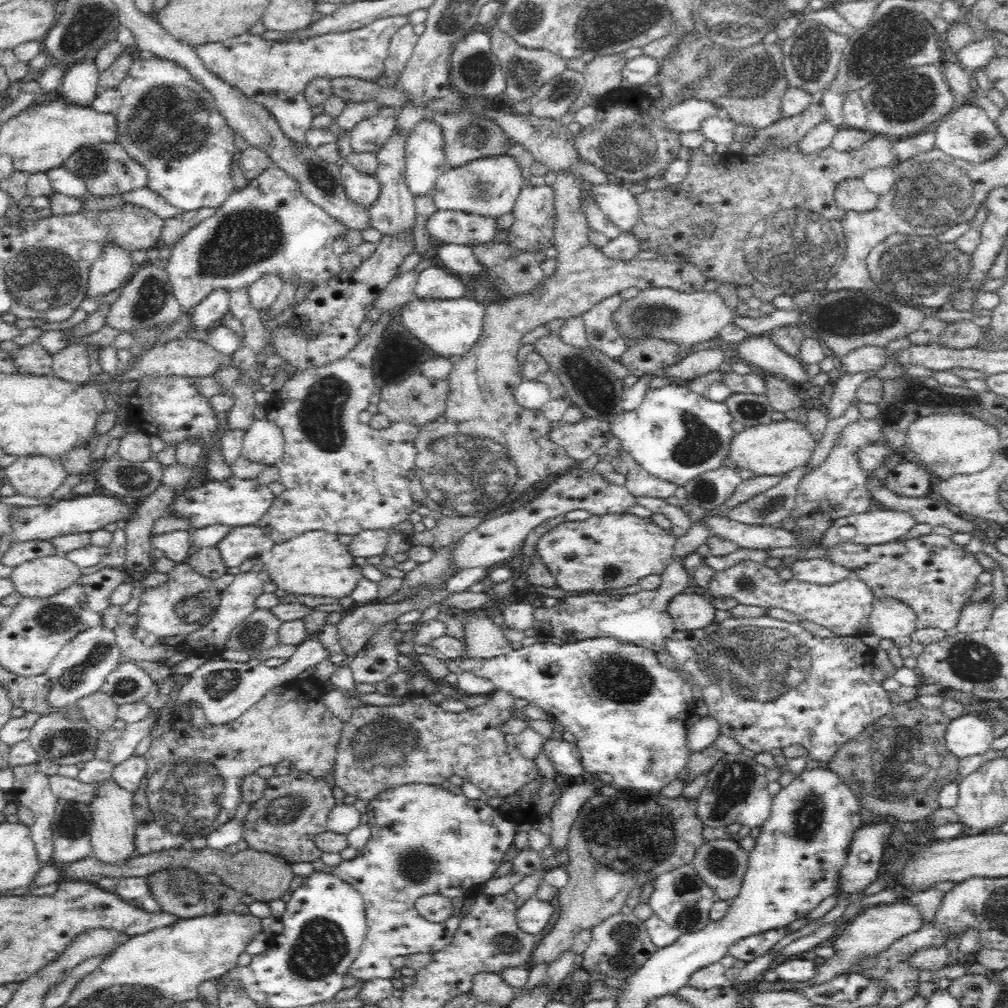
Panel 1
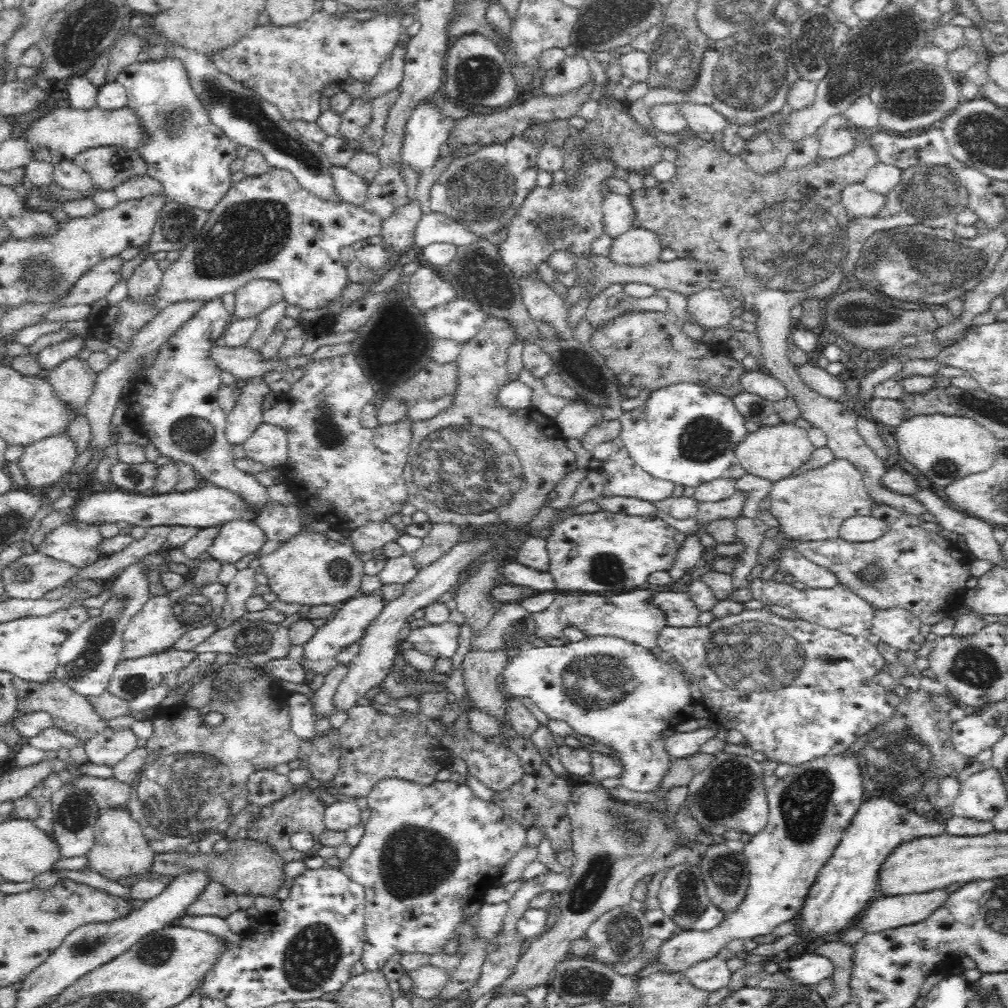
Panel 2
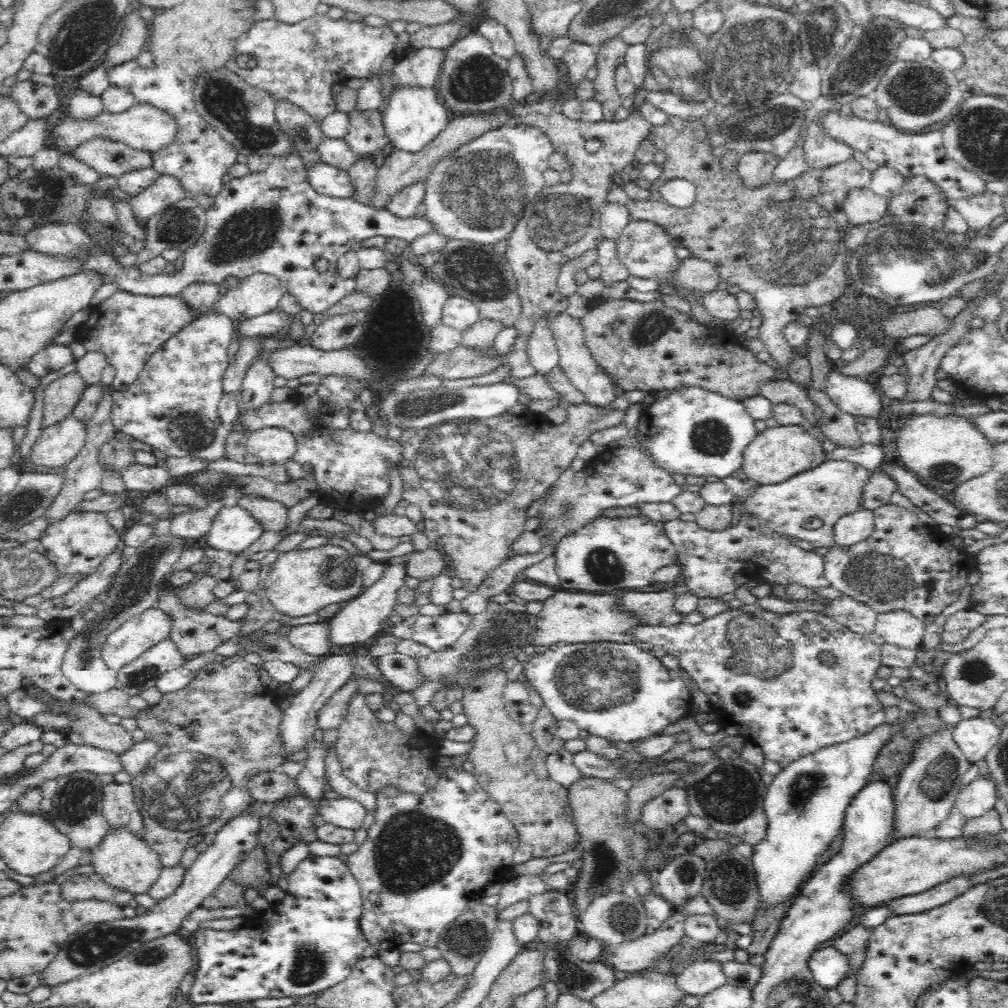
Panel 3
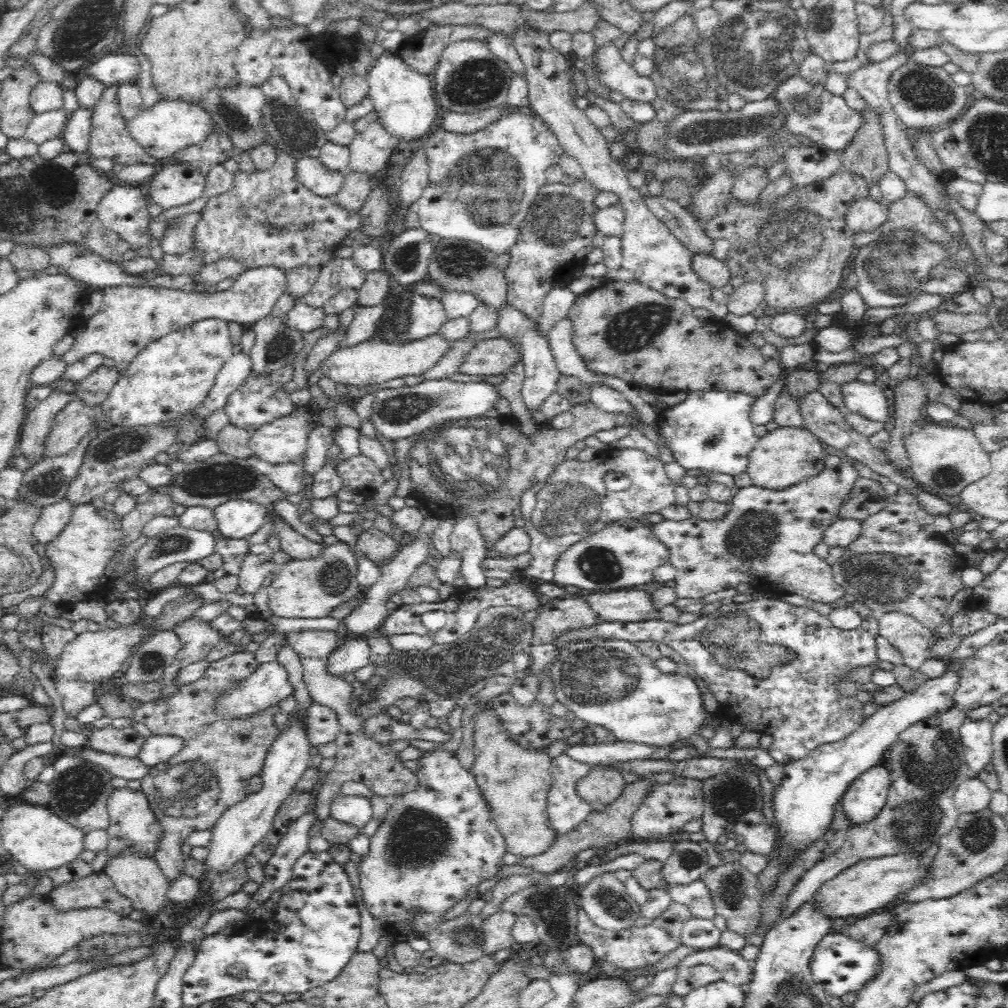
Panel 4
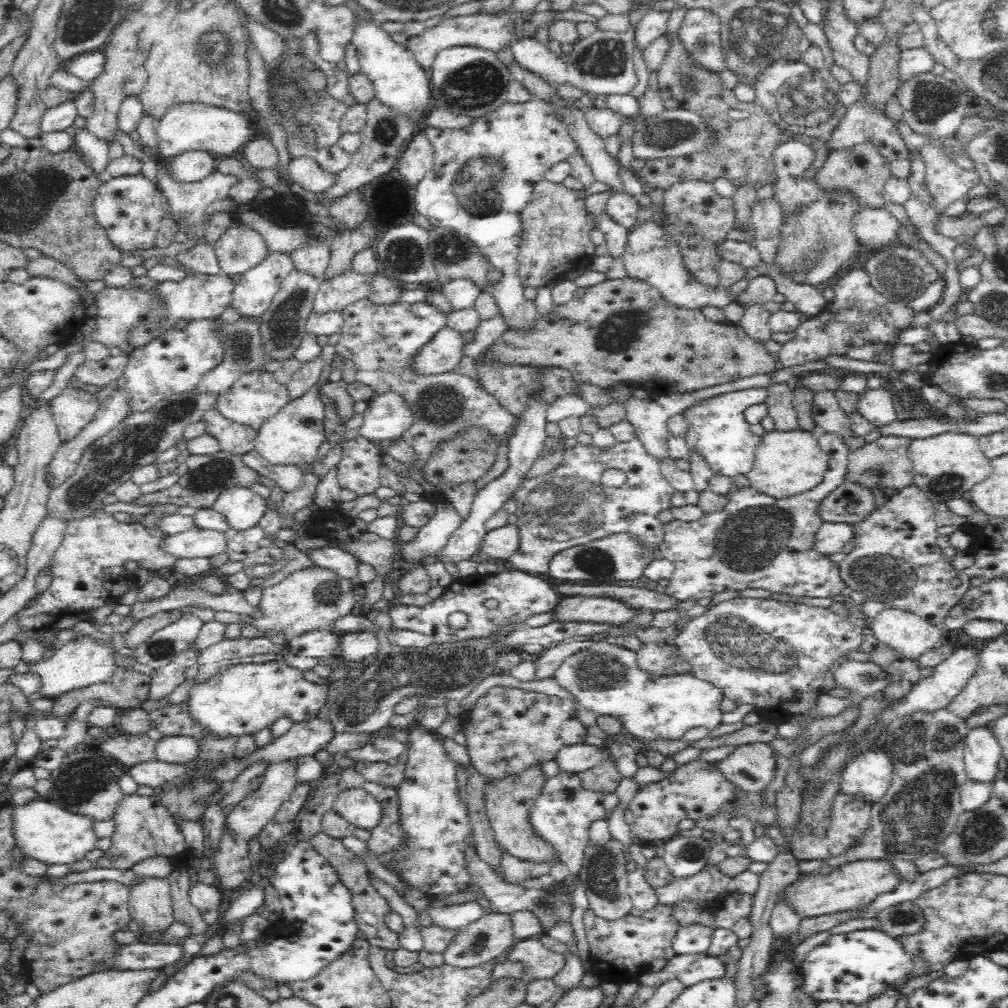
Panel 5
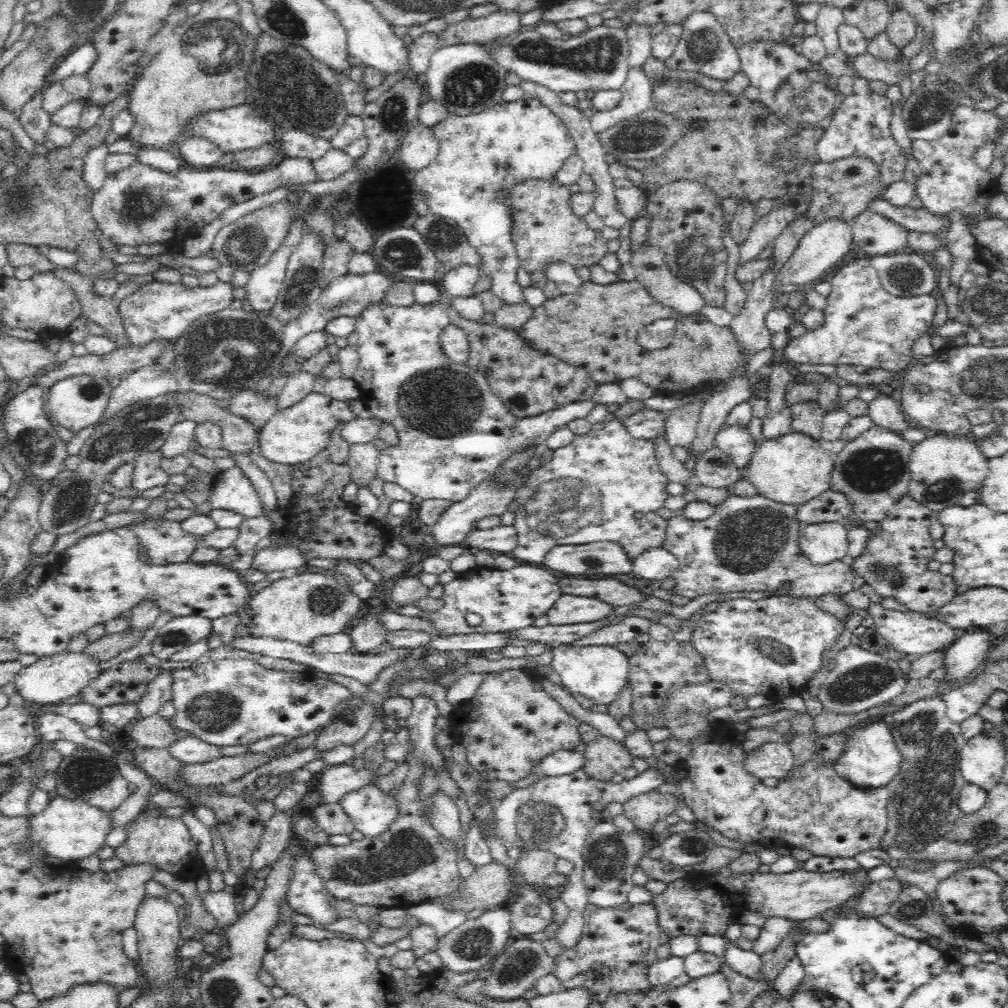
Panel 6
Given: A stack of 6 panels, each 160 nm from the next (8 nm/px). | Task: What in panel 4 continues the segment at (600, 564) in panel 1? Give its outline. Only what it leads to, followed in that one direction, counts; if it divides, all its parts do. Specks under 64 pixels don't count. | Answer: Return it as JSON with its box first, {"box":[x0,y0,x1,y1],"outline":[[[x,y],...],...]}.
{"box":[553,519,669,593],"outline":[[[633,519],[616,520],[562,552],[554,565],[553,582],[566,590],[570,590],[568,586],[574,586],[572,590],[606,593],[634,589],[651,582],[654,570],[669,562],[669,554],[668,547],[653,533],[652,525]]]}

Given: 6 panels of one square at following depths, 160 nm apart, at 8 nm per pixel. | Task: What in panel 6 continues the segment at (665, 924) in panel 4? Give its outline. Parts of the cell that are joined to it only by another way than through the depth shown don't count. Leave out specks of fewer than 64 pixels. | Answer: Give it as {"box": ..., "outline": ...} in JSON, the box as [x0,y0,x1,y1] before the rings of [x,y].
{"box":[553,903,671,1002],"outline":[[[588,903],[584,911],[584,932],[578,941],[577,947],[572,950],[564,949],[557,958],[553,975],[562,983],[565,989],[586,988],[590,991],[591,1000],[604,1002],[611,992],[632,992],[648,988],[646,970],[650,964],[657,960],[656,949],[671,939],[667,932],[662,931],[658,925],[658,911],[653,903],[633,906],[629,911],[609,908],[603,909]]]}

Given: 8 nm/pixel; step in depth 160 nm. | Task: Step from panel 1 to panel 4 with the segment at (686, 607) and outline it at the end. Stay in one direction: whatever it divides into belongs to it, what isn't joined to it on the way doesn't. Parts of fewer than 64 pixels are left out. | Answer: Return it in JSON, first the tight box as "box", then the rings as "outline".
{"box":[585,589,661,623],"outline":[[[622,589],[606,594],[585,594],[592,610],[606,621],[631,623],[659,621],[661,611],[654,607],[652,593],[634,589]]]}

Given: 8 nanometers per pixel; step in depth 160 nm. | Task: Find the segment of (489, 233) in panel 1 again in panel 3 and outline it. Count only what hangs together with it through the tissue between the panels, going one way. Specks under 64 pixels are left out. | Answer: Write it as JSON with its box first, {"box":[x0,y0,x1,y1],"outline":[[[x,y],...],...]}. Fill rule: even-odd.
{"box":[82,156,436,314],"outline":[[[295,156],[274,158],[274,162],[264,172],[249,173],[244,178],[230,178],[226,181],[222,192],[214,200],[212,207],[207,209],[207,224],[198,242],[183,252],[183,264],[172,272],[162,271],[160,274],[143,275],[133,267],[130,270],[122,269],[120,263],[112,255],[92,255],[83,262],[82,271],[95,270],[99,272],[105,282],[116,282],[119,290],[140,296],[178,296],[187,286],[194,283],[210,283],[218,286],[226,285],[228,277],[234,276],[238,282],[253,274],[267,274],[276,277],[286,294],[290,294],[302,310],[315,314],[327,311],[331,306],[356,290],[353,278],[344,278],[339,273],[337,260],[346,252],[352,250],[354,243],[381,236],[416,242],[422,236],[436,234],[436,227],[425,217],[412,217],[410,220],[401,220],[393,216],[386,209],[370,207],[360,199],[342,199],[325,196],[316,192],[308,181],[308,174],[302,165],[301,159]],[[319,258],[326,258],[330,267],[324,273],[316,273],[313,262]]]}

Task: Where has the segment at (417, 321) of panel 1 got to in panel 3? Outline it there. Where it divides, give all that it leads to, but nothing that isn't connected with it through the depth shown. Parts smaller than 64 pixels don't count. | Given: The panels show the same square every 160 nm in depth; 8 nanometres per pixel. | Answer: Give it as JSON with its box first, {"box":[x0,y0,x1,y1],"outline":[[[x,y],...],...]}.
{"box":[439,296,480,333],"outline":[[[452,296],[442,308],[439,323],[463,333],[465,330],[472,328],[480,319],[479,309],[476,307],[476,304],[464,298]]]}

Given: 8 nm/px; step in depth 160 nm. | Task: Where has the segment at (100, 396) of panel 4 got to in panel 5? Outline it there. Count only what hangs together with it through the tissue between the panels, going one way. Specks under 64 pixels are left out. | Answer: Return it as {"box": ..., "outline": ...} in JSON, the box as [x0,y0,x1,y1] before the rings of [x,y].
{"box":[75,354,128,388],"outline":[[[121,354],[116,357],[106,357],[101,361],[84,361],[75,370],[76,378],[84,384],[91,384],[102,388],[108,386],[113,380],[118,380],[124,372],[128,356]]]}

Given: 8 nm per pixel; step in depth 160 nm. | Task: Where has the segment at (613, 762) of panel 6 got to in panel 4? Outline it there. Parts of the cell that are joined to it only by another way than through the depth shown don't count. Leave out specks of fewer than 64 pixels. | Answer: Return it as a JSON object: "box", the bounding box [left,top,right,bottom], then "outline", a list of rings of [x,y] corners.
{"box":[575,769,627,813],"outline":[[[591,769],[575,787],[577,796],[601,813],[609,803],[622,796],[627,783],[622,775],[610,769]]]}

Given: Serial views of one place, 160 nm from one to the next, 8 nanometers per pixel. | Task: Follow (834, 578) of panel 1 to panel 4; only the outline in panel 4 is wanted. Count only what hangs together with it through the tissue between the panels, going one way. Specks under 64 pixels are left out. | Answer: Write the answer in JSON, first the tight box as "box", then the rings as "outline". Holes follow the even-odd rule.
{"box":[652,455,859,604],"outline":[[[827,455],[824,468],[816,476],[806,476],[804,480],[784,490],[770,490],[754,485],[738,488],[722,520],[704,521],[697,515],[679,521],[662,519],[652,524],[653,533],[668,547],[669,563],[677,570],[674,588],[678,599],[700,599],[720,590],[736,588],[740,582],[748,582],[755,590],[772,597],[783,593],[800,594],[822,604],[838,602],[845,594],[844,589],[832,579],[831,562],[817,556],[814,546],[823,542],[825,529],[841,519],[840,509],[859,478],[850,460]],[[812,520],[821,520],[821,526],[812,526]]]}

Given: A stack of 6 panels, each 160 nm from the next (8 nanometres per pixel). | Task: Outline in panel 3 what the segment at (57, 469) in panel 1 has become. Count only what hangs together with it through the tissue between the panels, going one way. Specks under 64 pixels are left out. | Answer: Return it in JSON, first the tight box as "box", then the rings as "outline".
{"box":[29,414,85,468],"outline":[[[70,414],[41,432],[32,446],[29,462],[46,468],[65,467],[78,456],[85,441],[85,423]]]}

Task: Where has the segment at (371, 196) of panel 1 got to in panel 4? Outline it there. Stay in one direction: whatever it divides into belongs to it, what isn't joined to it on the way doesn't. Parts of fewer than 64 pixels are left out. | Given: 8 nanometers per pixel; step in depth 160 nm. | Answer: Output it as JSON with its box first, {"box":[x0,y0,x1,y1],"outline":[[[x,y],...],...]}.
{"box":[296,157,345,198],"outline":[[[318,157],[298,159],[296,177],[318,197],[334,198],[345,184],[344,174],[326,169]]]}

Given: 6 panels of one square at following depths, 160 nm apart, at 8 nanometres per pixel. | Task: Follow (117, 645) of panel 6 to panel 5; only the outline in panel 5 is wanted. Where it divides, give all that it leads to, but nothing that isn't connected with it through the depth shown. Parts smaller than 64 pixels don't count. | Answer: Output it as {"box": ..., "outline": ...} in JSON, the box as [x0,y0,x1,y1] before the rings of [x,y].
{"box":[125,609,183,649],"outline":[[[179,609],[166,610],[139,620],[130,630],[125,632],[125,646],[128,649],[136,649],[144,644],[146,640],[149,640],[155,632],[176,622],[182,615],[183,613]]]}

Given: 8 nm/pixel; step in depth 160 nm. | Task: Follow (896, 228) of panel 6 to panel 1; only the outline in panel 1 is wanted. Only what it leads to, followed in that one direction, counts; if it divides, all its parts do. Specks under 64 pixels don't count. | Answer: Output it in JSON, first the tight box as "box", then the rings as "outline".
{"box":[833,179,879,212],"outline":[[[847,179],[837,185],[833,199],[846,212],[869,212],[876,207],[879,196],[869,192],[861,179]]]}

